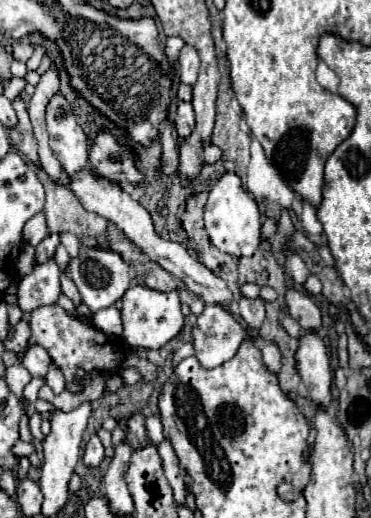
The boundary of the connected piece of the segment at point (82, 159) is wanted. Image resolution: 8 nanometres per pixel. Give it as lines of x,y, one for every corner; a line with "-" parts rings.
57,93
47,105
47,133
51,151
67,175
79,171
79,167
87,167
89,139
61,93

